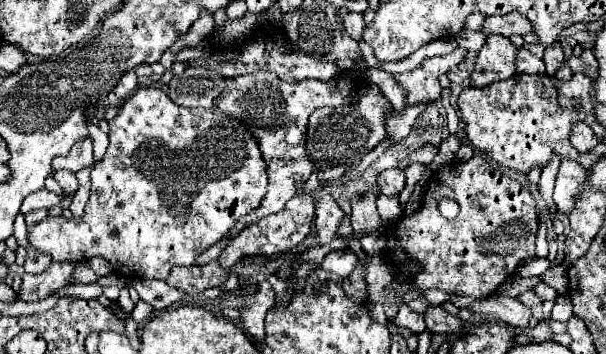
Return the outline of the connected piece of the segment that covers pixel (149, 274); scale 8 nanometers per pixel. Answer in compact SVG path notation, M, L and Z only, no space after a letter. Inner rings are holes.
M144 87L144 89L138 89L132 97L128 97L124 105L120 105L116 117L110 121L110 133L108 135L110 135L108 151L106 151L102 161L94 163L94 169L90 173L90 177L92 177L92 193L90 193L90 199L86 203L84 215L80 219L76 219L76 217L72 217L72 219L46 217L44 221L28 227L28 243L36 251L52 255L54 261L80 263L80 261L88 261L94 255L100 255L112 265L114 273L120 275L120 277L166 279L174 265L186 265L186 267L194 265L198 255L202 255L208 247L212 247L218 241L222 241L234 229L236 221L246 217L250 211L258 209L260 203L262 203L262 197L266 195L266 187L268 187L266 167L262 163L262 155L258 155L258 145L254 143L254 137L250 135L250 131L246 131L246 127L242 127L242 123L220 115L218 109L186 109L186 107L176 105L164 91L160 91L156 87Z

